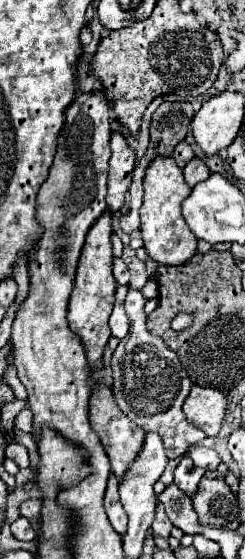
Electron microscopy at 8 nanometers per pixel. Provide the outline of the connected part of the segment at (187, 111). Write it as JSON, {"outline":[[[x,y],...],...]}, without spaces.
{"outline":[[[162,103],[154,115],[152,115],[152,125],[150,125],[150,147],[146,151],[146,155],[136,163],[136,169],[134,169],[134,179],[132,179],[132,185],[130,185],[130,195],[132,195],[132,201],[130,201],[130,211],[126,215],[120,217],[120,229],[124,233],[134,233],[140,229],[140,217],[138,217],[138,209],[142,205],[142,197],[144,197],[144,191],[142,191],[142,179],[144,179],[144,173],[146,173],[146,167],[156,159],[156,157],[162,157],[162,155],[172,155],[174,147],[186,137],[188,133],[188,125],[194,117],[194,107],[192,103]]]}

